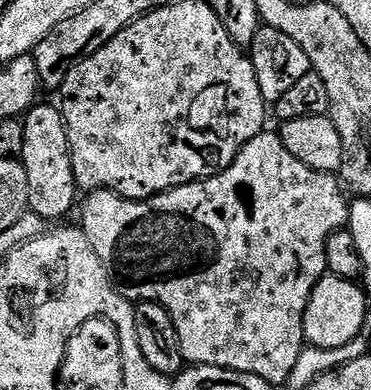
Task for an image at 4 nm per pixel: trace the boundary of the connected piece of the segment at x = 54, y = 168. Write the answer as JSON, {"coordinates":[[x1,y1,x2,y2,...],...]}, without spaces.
{"coordinates":[[37,103,23,117,26,146,22,146,22,154,18,157,28,179,28,207,46,220,58,220,78,204,78,189,74,166,70,162,66,122,63,111,53,104]]}

